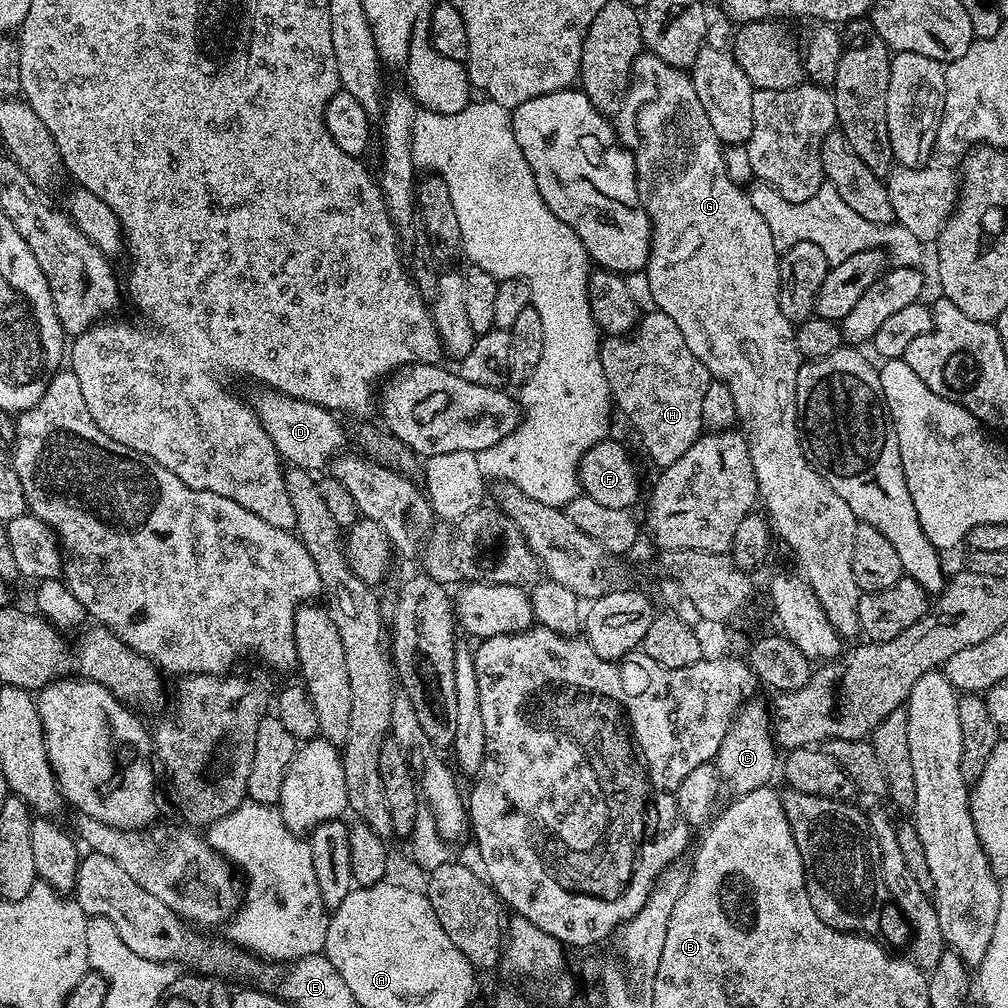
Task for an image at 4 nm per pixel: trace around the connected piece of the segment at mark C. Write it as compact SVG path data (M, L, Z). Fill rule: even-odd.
M745 702L732 718L726 738L718 746L715 758L716 772L720 775L723 787L736 796L744 796L750 790L758 790L769 783L772 775L778 772L778 745L770 731L770 712L760 704Z

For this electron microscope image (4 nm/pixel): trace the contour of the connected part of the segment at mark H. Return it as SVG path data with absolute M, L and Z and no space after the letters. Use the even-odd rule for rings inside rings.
M651 311L641 315L631 334L608 336L600 345L600 361L615 407L624 411L625 418L636 427L649 458L657 464L657 469L663 470L678 462L678 458L682 458L682 454L686 454L686 450L690 450L705 431L702 398L706 398L710 377L706 366L690 354L690 346L686 346L686 338L682 338L682 330L674 326L674 321L662 311Z

